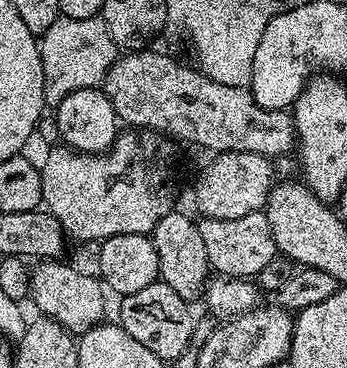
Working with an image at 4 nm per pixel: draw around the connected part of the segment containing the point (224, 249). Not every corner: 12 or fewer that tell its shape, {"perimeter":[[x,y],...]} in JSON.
{"perimeter":[[263,211],[198,220],[210,270],[259,276],[277,258]]}

